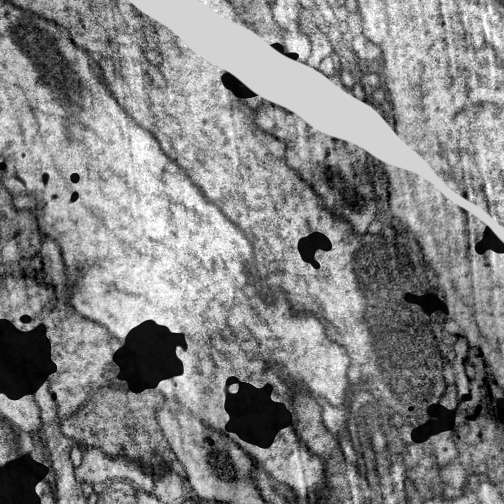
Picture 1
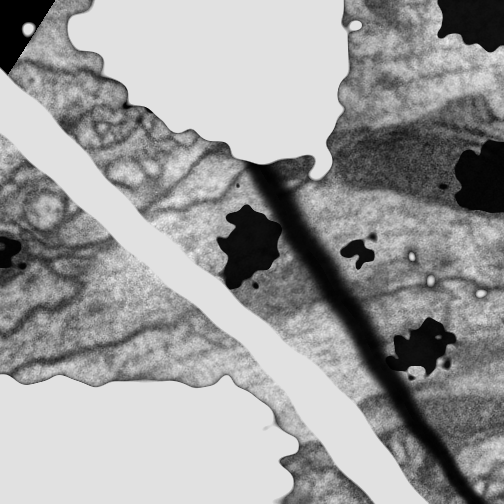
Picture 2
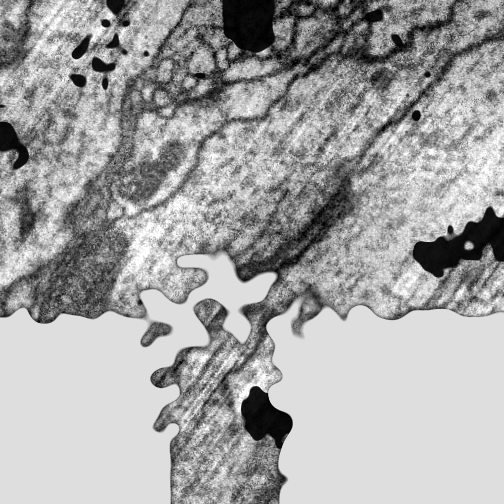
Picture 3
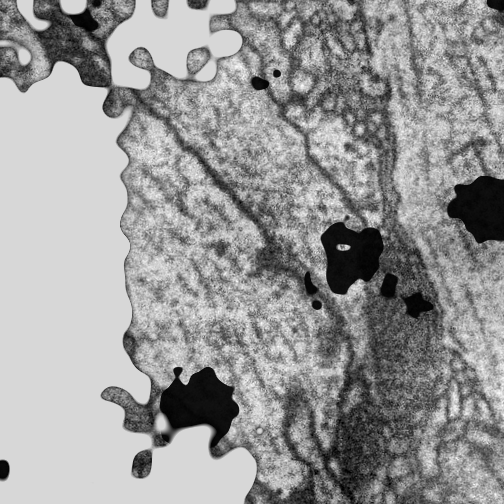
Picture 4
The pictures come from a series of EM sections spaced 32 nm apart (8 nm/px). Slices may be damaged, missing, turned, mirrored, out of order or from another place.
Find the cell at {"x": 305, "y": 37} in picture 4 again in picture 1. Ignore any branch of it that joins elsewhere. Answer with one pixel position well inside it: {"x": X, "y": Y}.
{"x": 306, "y": 23}

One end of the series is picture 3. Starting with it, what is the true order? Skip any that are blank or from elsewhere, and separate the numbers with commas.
3, 2, 1, 4

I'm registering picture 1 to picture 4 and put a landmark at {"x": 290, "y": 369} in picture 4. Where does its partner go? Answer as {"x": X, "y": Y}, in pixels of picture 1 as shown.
{"x": 292, "y": 374}

